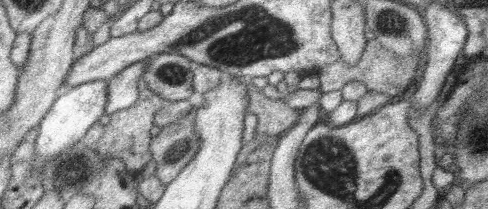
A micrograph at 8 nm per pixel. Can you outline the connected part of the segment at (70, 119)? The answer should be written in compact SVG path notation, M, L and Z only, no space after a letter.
M89 81L81 83L73 89L61 91L59 97L53 101L51 109L45 113L45 117L39 123L37 129L37 139L35 139L35 163L33 167L39 171L41 163L49 161L49 157L57 157L71 149L75 143L83 139L83 135L93 127L93 123L99 121L101 115L105 115L105 105L107 105L107 85L109 81Z

